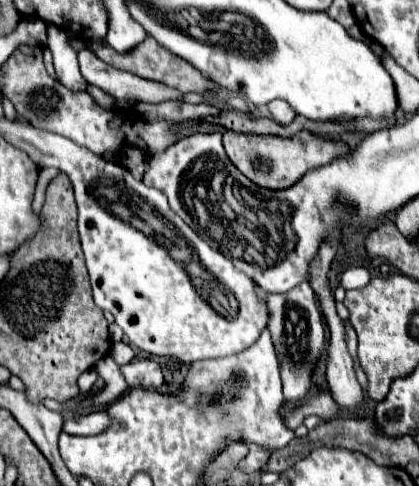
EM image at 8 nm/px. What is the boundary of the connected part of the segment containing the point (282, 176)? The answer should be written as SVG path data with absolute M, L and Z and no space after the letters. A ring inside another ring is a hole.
M303 130L297 132L291 138L281 136L247 136L229 132L223 136L223 146L229 156L229 160L257 186L269 188L269 190L285 190L291 188L303 174L307 174L313 168L329 164L333 158L345 156L347 146L343 142L329 142L323 138L313 136L311 132Z

